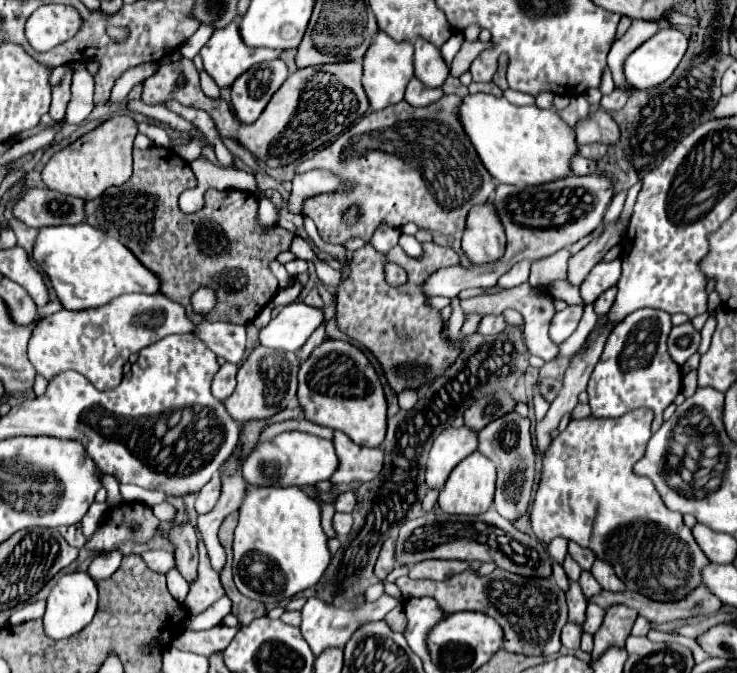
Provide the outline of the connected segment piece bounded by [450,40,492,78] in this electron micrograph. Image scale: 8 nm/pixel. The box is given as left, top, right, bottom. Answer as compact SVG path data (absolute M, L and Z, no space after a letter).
M464 40L460 52L456 54L456 58L454 58L452 66L450 66L450 74L452 74L454 78L458 78L458 76L460 76L462 72L466 72L466 70L470 68L470 64L472 64L484 50L488 50L488 48L492 48L492 42L480 42L480 40L468 42L468 40Z

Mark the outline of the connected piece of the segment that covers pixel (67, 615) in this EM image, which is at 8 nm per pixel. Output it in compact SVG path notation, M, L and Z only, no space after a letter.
M72 572L60 576L46 604L46 614L44 614L46 634L52 636L54 640L62 640L80 632L96 614L96 602L98 602L98 588L88 572Z

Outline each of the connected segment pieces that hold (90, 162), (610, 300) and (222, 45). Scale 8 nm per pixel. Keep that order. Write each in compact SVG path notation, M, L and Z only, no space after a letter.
M114 116L80 136L66 148L58 150L42 170L42 180L50 190L94 200L110 186L120 186L132 176L132 148L138 134L138 124L132 116Z
M610 288L608 292L604 292L604 294L594 302L594 312L596 312L598 316L608 314L610 306L614 304L614 298L616 298L616 288Z
M232 22L232 26L212 34L212 38L200 50L200 56L204 62L204 70L212 76L212 80L220 88L228 88L254 64L278 58L280 50L246 46L240 40L238 24Z

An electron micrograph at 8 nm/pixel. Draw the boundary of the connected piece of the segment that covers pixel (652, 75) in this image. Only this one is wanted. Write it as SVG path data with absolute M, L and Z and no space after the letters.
M676 28L658 30L624 60L626 80L644 90L662 84L672 76L688 46L688 38Z

